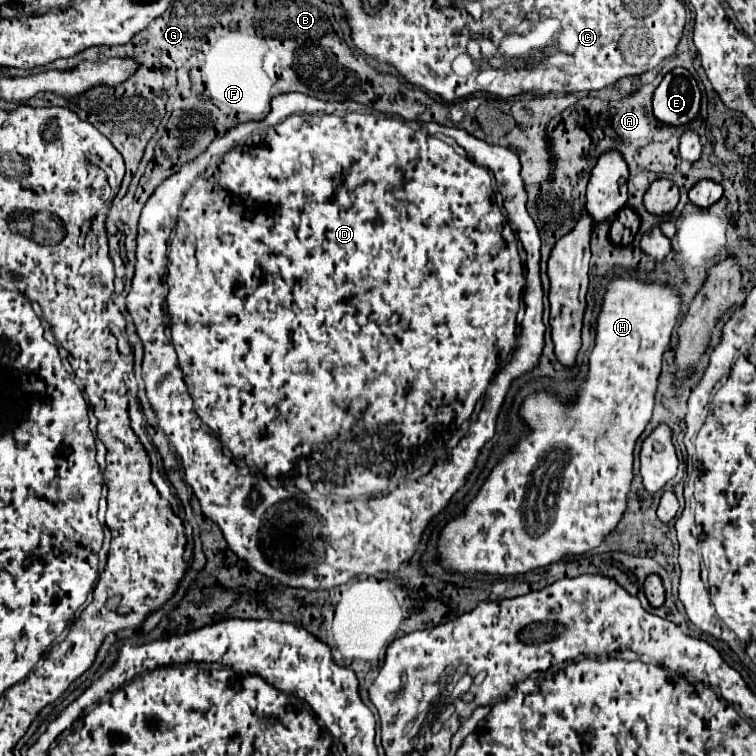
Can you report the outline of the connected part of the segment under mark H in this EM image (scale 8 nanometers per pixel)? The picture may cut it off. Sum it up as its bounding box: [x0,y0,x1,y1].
[438,280,680,576]

